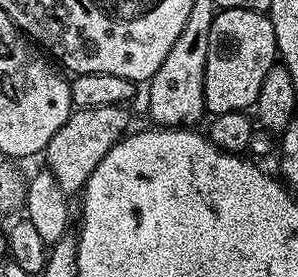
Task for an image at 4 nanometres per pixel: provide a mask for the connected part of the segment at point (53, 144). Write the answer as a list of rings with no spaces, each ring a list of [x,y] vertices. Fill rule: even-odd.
[[[110,105],[109,107],[89,107],[88,109],[75,109],[65,119],[61,131],[49,139],[45,150],[45,167],[61,183],[61,191],[68,195],[82,194],[83,188],[87,185],[89,175],[105,159],[105,155],[116,143],[123,140],[128,132],[131,117],[128,110],[122,105]]]

